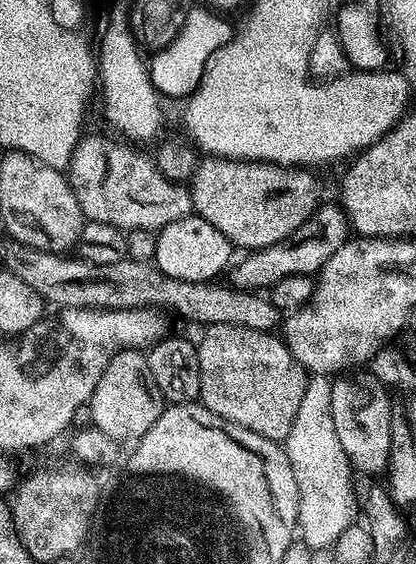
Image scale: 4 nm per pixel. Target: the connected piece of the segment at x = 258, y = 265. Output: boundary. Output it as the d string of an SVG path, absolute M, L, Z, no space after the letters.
M323 203L308 222L304 222L293 232L289 240L281 240L267 248L259 248L243 255L246 257L238 265L233 265L233 287L243 292L261 293L273 288L276 282L280 282L280 278L314 276L321 272L328 258L332 258L332 254L336 254L336 250L340 250L340 246L344 246L348 239L345 213L337 203L334 204Z

